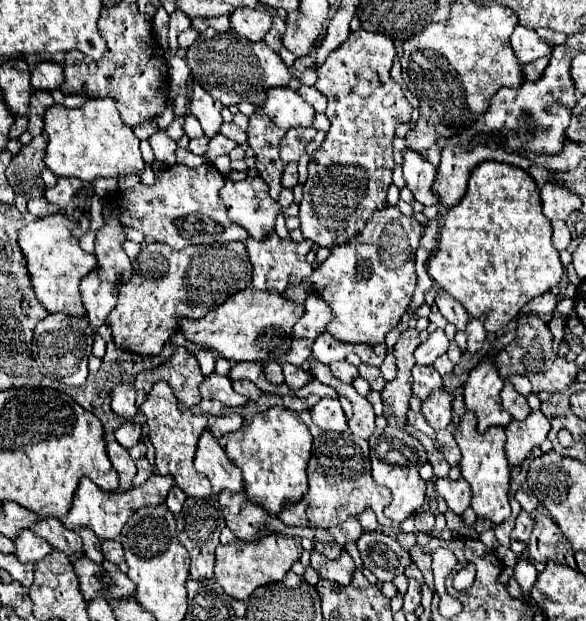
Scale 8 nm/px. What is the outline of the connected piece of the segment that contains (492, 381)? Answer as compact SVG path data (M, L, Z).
M480 362L466 380L466 408L478 418L478 430L484 432L490 426L506 426L512 416L502 408L500 390L504 382L498 370L490 362Z

